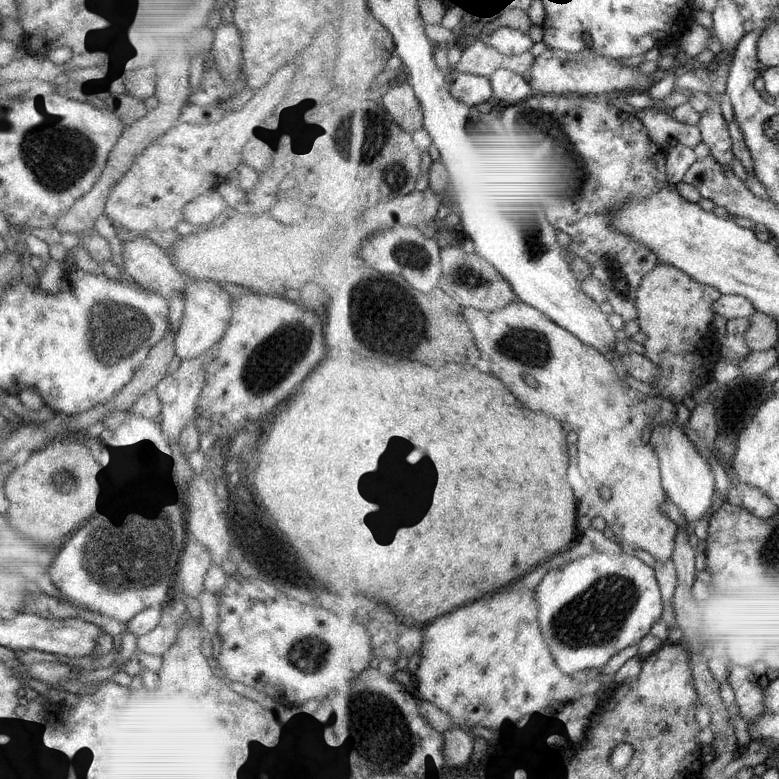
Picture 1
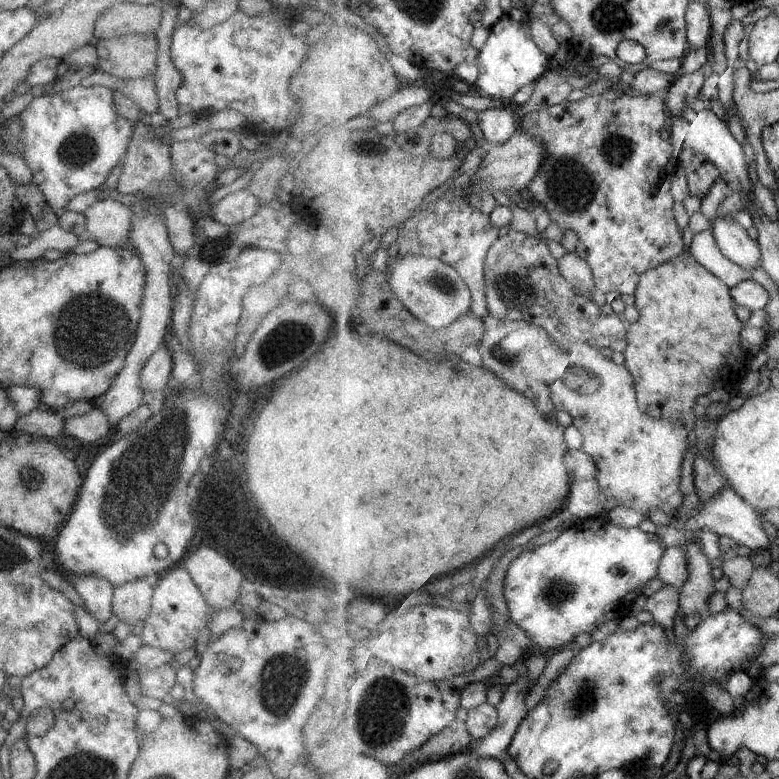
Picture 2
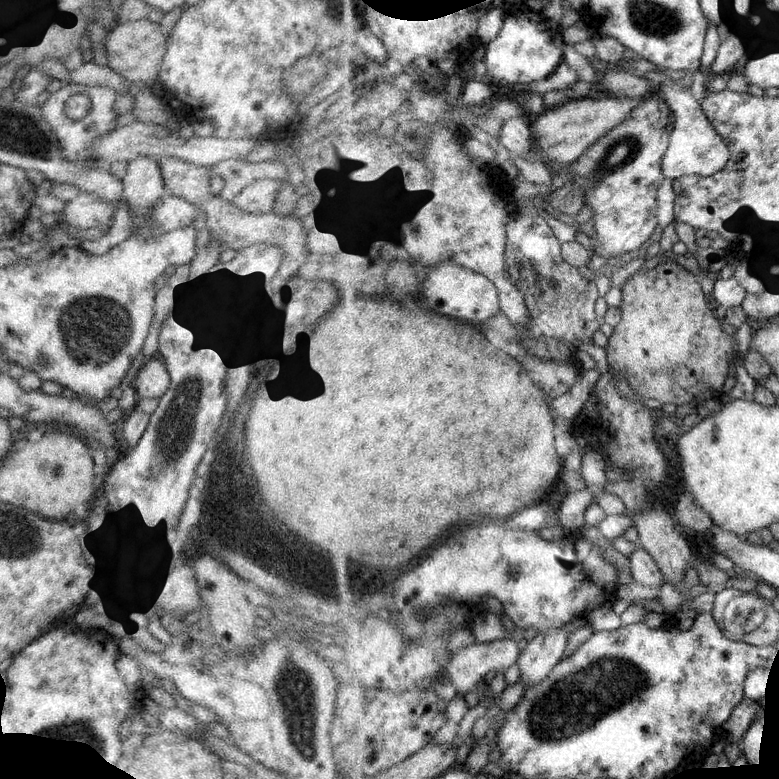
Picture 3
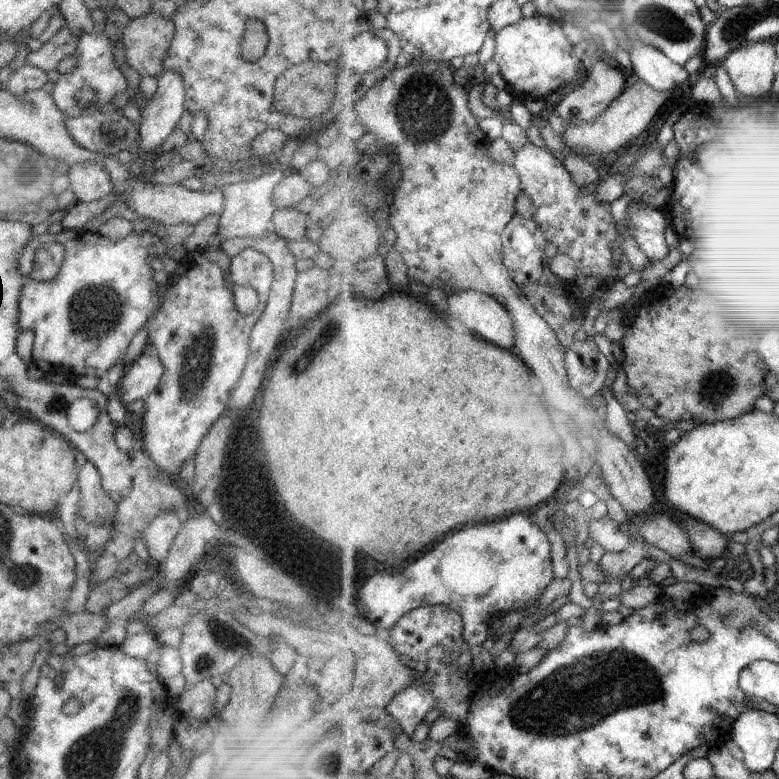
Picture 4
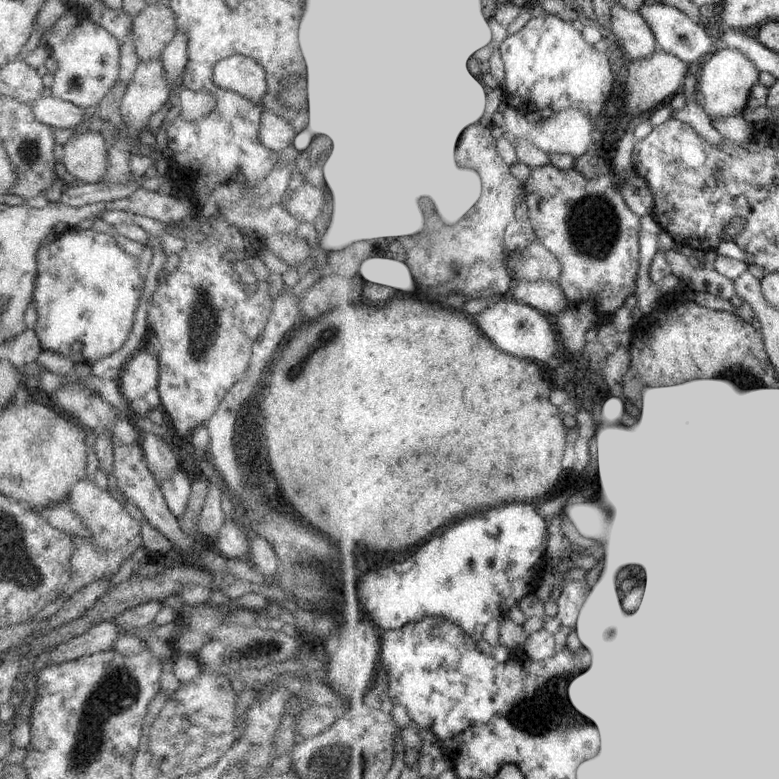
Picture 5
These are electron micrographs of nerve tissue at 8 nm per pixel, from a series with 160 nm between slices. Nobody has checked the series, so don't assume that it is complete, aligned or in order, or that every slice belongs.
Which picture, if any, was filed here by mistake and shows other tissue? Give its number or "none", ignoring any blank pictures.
none

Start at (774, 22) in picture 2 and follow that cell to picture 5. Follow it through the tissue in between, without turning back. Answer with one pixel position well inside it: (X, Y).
(726, 82)

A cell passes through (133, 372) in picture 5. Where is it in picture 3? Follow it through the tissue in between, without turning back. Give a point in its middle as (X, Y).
(151, 382)

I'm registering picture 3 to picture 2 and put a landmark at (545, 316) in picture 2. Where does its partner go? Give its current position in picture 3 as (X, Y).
(550, 297)

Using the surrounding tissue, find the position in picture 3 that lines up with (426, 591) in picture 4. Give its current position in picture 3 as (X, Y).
(425, 585)

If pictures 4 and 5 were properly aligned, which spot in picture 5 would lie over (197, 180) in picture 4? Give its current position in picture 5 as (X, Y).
(193, 177)

